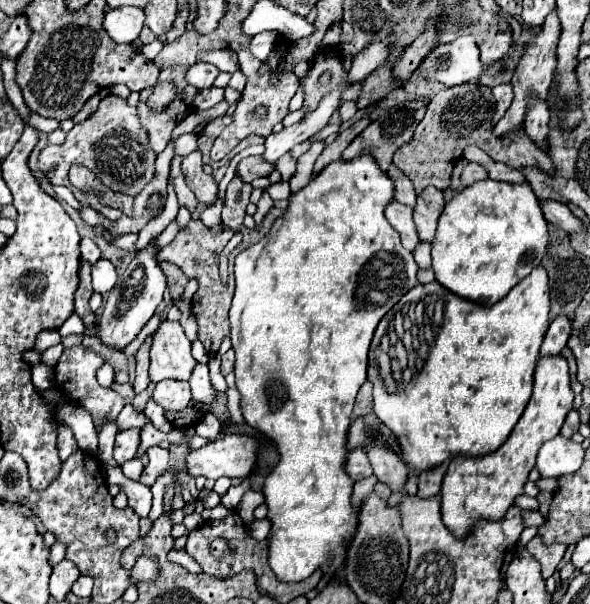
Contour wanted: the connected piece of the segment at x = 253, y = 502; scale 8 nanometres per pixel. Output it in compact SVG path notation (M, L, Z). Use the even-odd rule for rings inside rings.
M249 490L246 492L241 501L239 502L236 512L239 514L240 518L242 521L247 525L251 525L254 520L254 510L257 508L257 506L261 505L264 503L264 496L262 492L257 492L254 490Z

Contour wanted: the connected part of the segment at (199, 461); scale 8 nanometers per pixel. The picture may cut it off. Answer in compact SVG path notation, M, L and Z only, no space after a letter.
M227 434L223 438L217 438L215 442L205 444L199 450L191 450L185 456L185 464L187 464L187 472L191 476L205 476L211 480L217 480L219 476L227 476L227 478L247 478L247 474L251 472L251 468L255 466L257 460L257 438L253 436L245 436L245 434Z

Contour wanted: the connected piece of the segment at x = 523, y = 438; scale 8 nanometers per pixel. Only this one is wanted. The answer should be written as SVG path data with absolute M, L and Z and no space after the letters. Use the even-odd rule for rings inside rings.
M559 316L551 322L545 340L541 344L541 356L537 368L535 368L535 378L533 378L533 396L519 418L517 426L513 428L511 436L507 442L495 450L489 456L483 458L453 458L445 480L441 488L441 516L443 524L455 538L465 538L477 520L489 520L497 522L501 520L507 510L513 506L515 498L523 494L523 486L527 484L527 476L535 466L535 456L537 450L543 446L543 442L555 438L573 408L573 390L569 386L569 368L567 360L557 356L571 334L571 322L565 316Z

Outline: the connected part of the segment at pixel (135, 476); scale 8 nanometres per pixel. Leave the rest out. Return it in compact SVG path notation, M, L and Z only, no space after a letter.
M141 460L125 462L121 468L123 468L123 474L125 474L127 478L131 478L133 482L137 482L137 480L141 478L141 472L143 472L143 464L141 464Z

